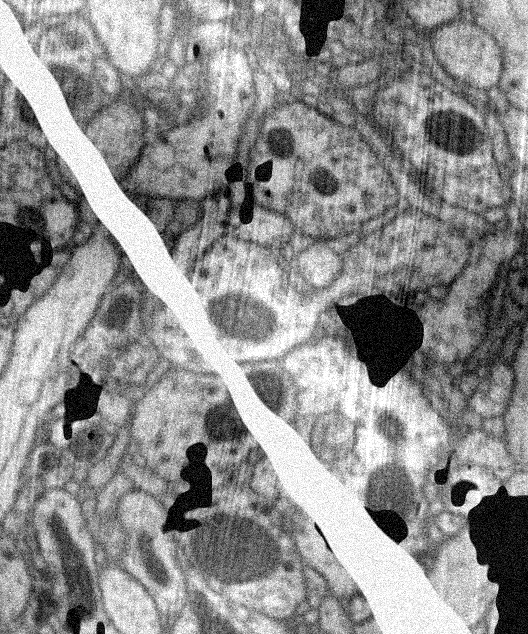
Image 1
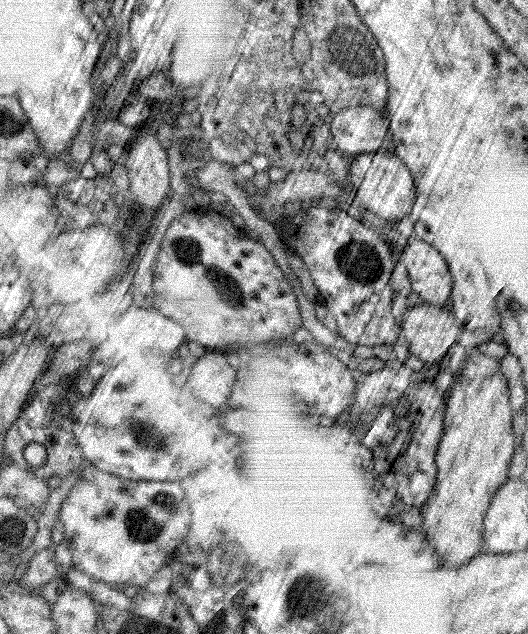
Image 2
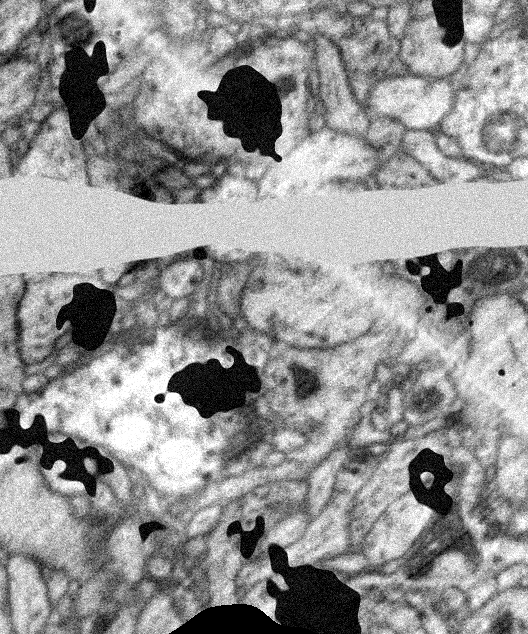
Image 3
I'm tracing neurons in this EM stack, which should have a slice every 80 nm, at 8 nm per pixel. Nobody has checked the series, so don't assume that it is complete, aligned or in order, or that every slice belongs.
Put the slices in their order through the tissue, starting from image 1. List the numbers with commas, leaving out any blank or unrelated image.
1, 2, 3

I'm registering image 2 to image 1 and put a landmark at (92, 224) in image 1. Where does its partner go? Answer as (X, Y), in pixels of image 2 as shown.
(40, 309)

